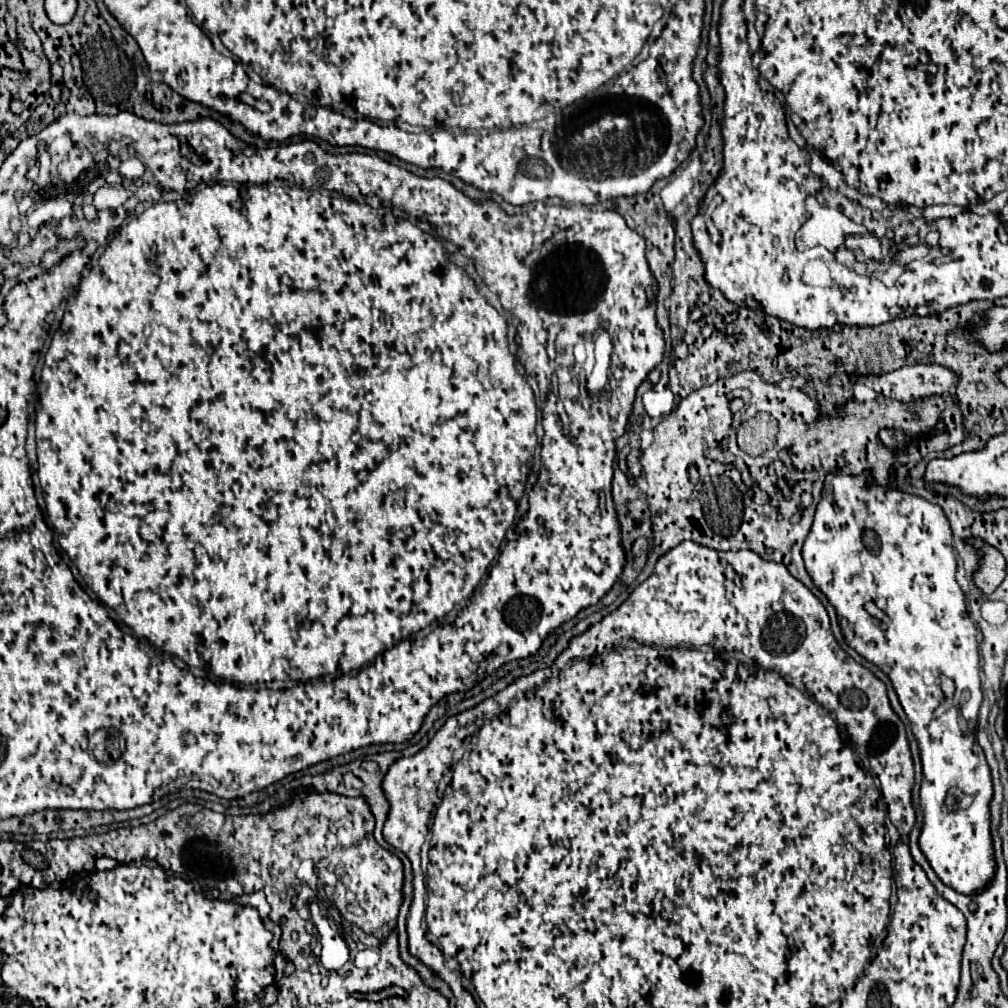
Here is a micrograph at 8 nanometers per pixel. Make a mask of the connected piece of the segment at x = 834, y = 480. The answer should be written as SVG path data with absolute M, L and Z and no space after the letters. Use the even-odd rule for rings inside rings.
M869 470L857 476L827 474L813 526L803 546L805 568L815 586L837 610L838 617L846 618L855 632L855 638L849 642L849 646L855 648L855 652L865 660L883 668L891 678L899 702L911 722L913 734L919 740L923 760L921 808L925 822L919 836L919 848L945 886L951 886L965 896L973 896L989 886L997 870L989 812L989 804L993 800L993 782L991 768L975 738L979 706L983 700L979 678L979 630L967 612L965 594L955 580L956 558L951 528L941 506L921 496L905 494L893 486L871 484ZM871 540L873 550L865 544ZM867 600L873 600L885 618L893 622L893 626L887 624L887 620L873 618L869 612L865 612L863 604ZM943 678L955 682L955 692L949 698L943 692Z

